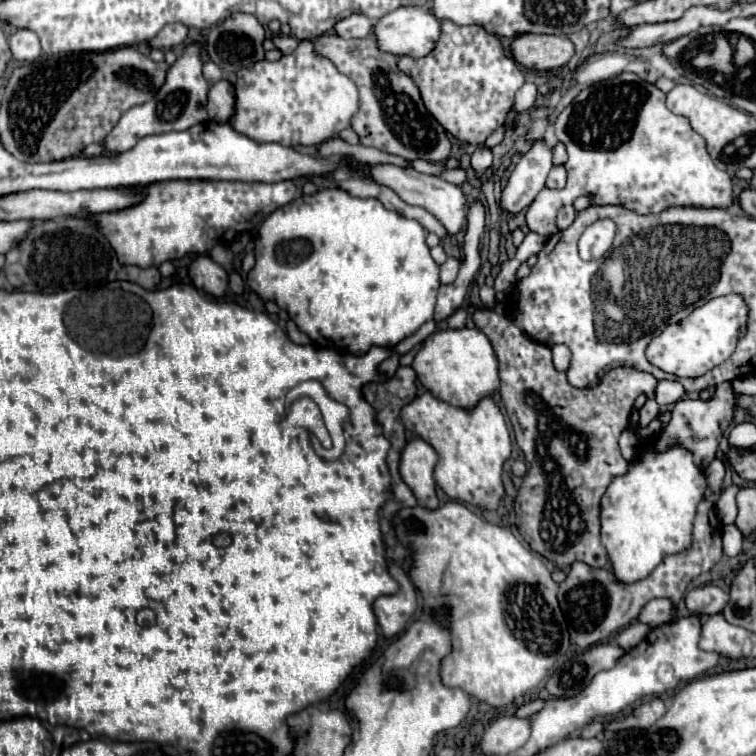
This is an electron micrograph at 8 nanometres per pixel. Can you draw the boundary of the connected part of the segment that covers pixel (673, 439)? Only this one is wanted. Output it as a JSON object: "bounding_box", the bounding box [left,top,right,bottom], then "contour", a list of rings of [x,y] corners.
{"bounding_box":[657,382,737,468],"contour":[[[731,382],[717,384],[715,392],[709,400],[679,400],[679,402],[675,402],[669,428],[665,428],[665,432],[661,432],[661,436],[657,440],[657,450],[663,452],[667,446],[681,442],[681,446],[685,446],[693,452],[695,464],[699,468],[707,468],[707,464],[717,454],[717,448],[719,448],[719,442],[723,438],[725,428],[733,420],[735,408],[737,408],[737,394],[733,392]]]}

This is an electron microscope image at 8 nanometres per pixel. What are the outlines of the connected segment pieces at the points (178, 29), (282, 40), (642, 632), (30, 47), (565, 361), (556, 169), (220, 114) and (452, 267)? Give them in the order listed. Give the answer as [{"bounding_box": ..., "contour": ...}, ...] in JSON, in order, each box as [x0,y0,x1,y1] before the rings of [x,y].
[{"bounding_box":[149,24,187,50],"contour":[[[167,24],[155,38],[149,40],[149,46],[159,48],[159,50],[167,50],[171,46],[183,44],[187,38],[187,28],[183,24]]]},{"bounding_box":[273,36,297,54],"contour":[[[273,36],[273,42],[283,54],[291,54],[297,48],[297,38],[293,36]]]},{"bounding_box":[617,622,651,650],"contour":[[[633,622],[633,624],[629,624],[623,632],[619,632],[617,644],[619,644],[621,648],[625,648],[625,650],[631,650],[631,648],[635,648],[635,646],[649,634],[649,630],[651,630],[649,624]]]},{"bounding_box":[9,30,41,62],"contour":[[[17,30],[11,38],[9,38],[9,46],[11,46],[11,56],[13,60],[21,60],[21,62],[33,62],[41,56],[41,44],[35,32],[31,30]]]},{"bounding_box":[551,344,571,370],"contour":[[[557,344],[557,346],[553,346],[551,348],[553,350],[553,366],[557,368],[557,370],[567,370],[569,368],[569,362],[571,362],[571,352],[569,352],[569,348],[567,346],[563,346],[563,344]]]},{"bounding_box":[547,166,567,188],"contour":[[[553,166],[547,176],[547,188],[563,188],[567,182],[565,166]]]},{"bounding_box":[207,80,235,124],"contour":[[[219,80],[209,90],[209,104],[207,104],[209,118],[225,124],[231,120],[235,112],[235,90],[227,80]]]},{"bounding_box":[441,258,461,284],"contour":[[[447,258],[447,262],[441,266],[441,284],[451,284],[457,278],[459,266],[461,264],[457,258]]]}]

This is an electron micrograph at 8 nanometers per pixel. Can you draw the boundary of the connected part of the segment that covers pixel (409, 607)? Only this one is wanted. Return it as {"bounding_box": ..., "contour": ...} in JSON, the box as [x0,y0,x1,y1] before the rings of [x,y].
{"bounding_box":[375,564,417,638],"contour":[[[391,564],[389,574],[399,582],[401,588],[393,596],[381,596],[375,600],[375,616],[377,616],[377,622],[383,630],[383,634],[387,638],[393,638],[407,626],[411,614],[415,612],[417,592],[415,592],[411,578],[407,576],[407,572],[401,566]]]}

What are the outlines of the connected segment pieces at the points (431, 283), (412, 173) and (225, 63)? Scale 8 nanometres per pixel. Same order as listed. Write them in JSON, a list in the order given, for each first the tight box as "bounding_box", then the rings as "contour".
[{"bounding_box":[247,188,439,356],"contour":[[[325,188],[315,194],[303,194],[289,202],[289,206],[279,208],[273,212],[259,228],[259,238],[255,240],[255,268],[247,274],[247,284],[251,286],[253,292],[259,294],[261,300],[275,300],[279,308],[287,310],[291,320],[297,324],[301,332],[305,332],[313,342],[321,346],[321,338],[333,342],[337,348],[348,351],[349,354],[360,356],[369,352],[371,346],[379,348],[393,348],[401,340],[413,336],[421,324],[433,318],[433,308],[435,308],[435,296],[439,288],[439,266],[433,262],[429,254],[429,246],[425,244],[425,228],[411,218],[403,218],[393,210],[387,210],[377,198],[353,198],[341,188]]]},{"bounding_box":[371,164,469,236],"contour":[[[381,164],[381,166],[371,166],[371,178],[377,180],[377,184],[385,184],[391,190],[395,190],[407,204],[413,206],[421,206],[427,212],[431,212],[445,228],[447,232],[453,236],[457,234],[469,214],[469,200],[465,198],[465,194],[461,192],[459,186],[453,186],[449,182],[445,182],[443,178],[437,176],[427,176],[421,174],[417,170],[409,170],[409,168],[399,168],[399,166],[391,166],[391,164]]]},{"bounding_box":[207,14,265,74],"contour":[[[233,14],[225,18],[221,24],[213,26],[209,36],[207,36],[207,52],[209,58],[227,74],[237,72],[241,68],[249,68],[255,62],[265,60],[265,50],[263,50],[263,40],[265,40],[265,28],[259,24],[259,20],[253,14]]]}]

